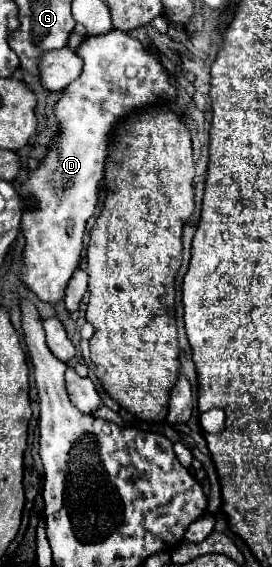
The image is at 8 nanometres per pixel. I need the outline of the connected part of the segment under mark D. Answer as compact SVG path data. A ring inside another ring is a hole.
M113 29L113 31L103 33L103 35L89 35L89 37L85 37L83 43L77 47L77 55L83 59L83 71L81 71L81 75L77 77L77 81L73 81L73 85L67 85L67 87L65 87L61 99L59 99L59 101L55 103L55 107L53 107L55 119L57 119L57 123L59 123L59 133L57 133L57 137L55 137L55 143L49 145L47 153L39 159L39 167L37 167L35 171L31 171L29 177L27 177L27 179L19 185L19 189L17 189L17 193L19 193L21 201L23 201L21 231L23 231L23 235L25 235L25 249L23 249L23 257L21 257L19 277L21 277L21 281L27 285L27 289L31 289L41 301L47 301L47 303L57 303L57 301L63 299L69 279L71 279L73 273L79 269L81 251L83 251L85 225L87 225L87 219L95 213L95 207L97 207L97 201L99 201L99 183L101 183L101 179L105 177L105 161L107 161L107 155L109 155L109 141L111 141L111 135L113 135L117 123L119 123L121 119L125 119L127 115L131 115L131 113L135 113L135 111L141 111L143 107L151 107L151 105L157 105L157 103L169 103L169 101L175 101L175 99L177 99L177 91L175 91L175 87L171 85L169 75L167 75L167 71L163 69L159 55L157 55L155 51L151 51L151 49L145 49L145 47L141 45L141 41L133 39L131 35L127 35L127 33L123 33L123 31L115 31L115 29ZM27 199L33 199L33 207L35 207L35 209L27 209Z

